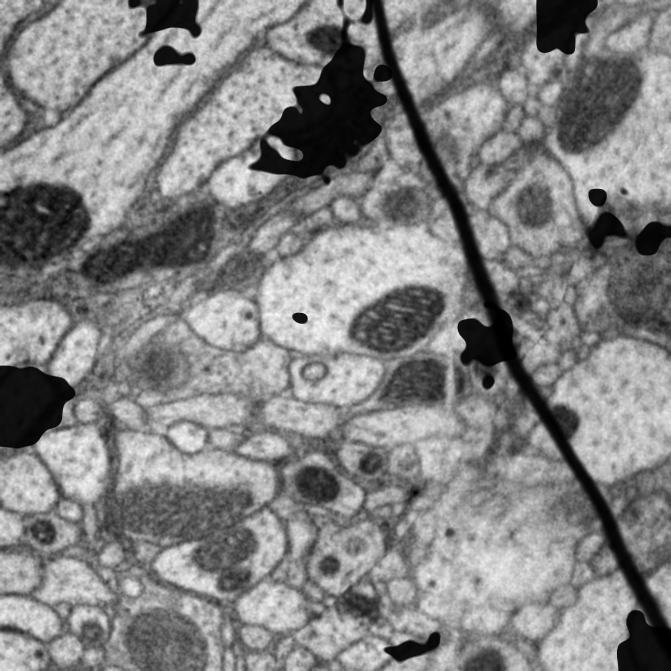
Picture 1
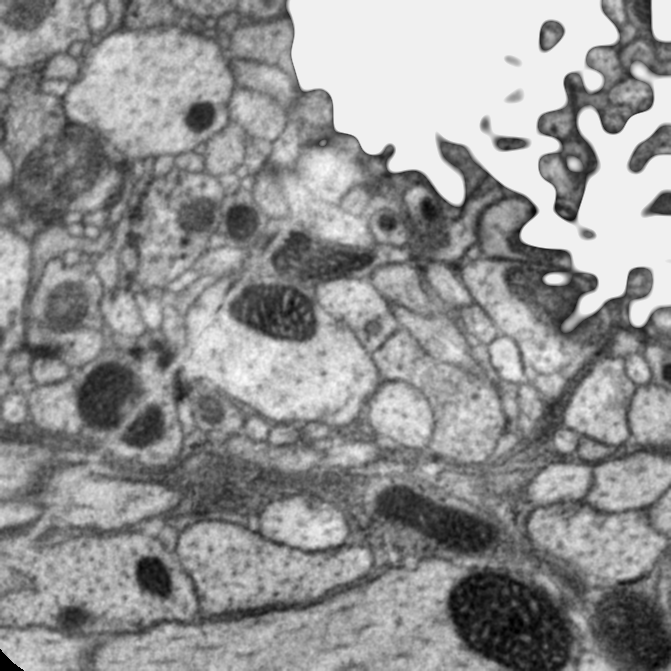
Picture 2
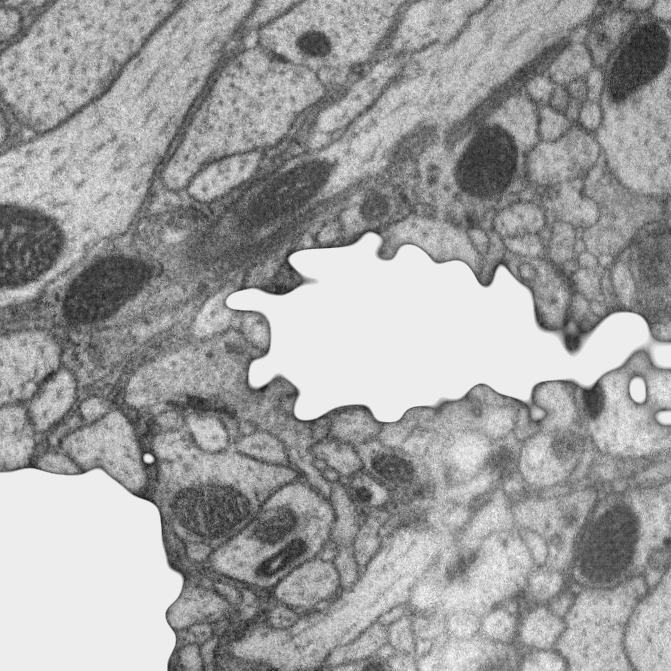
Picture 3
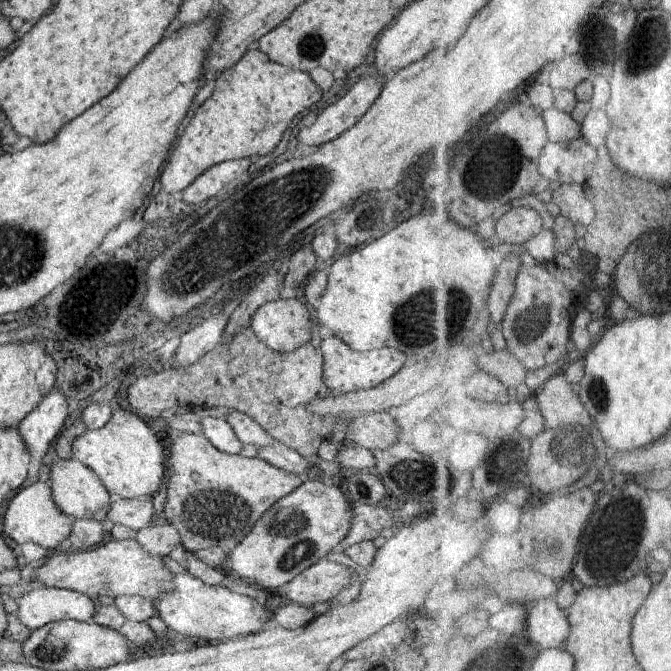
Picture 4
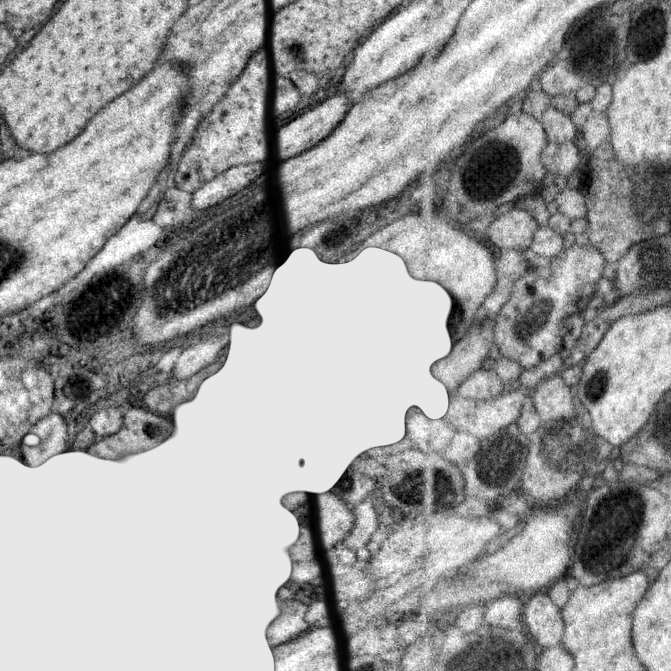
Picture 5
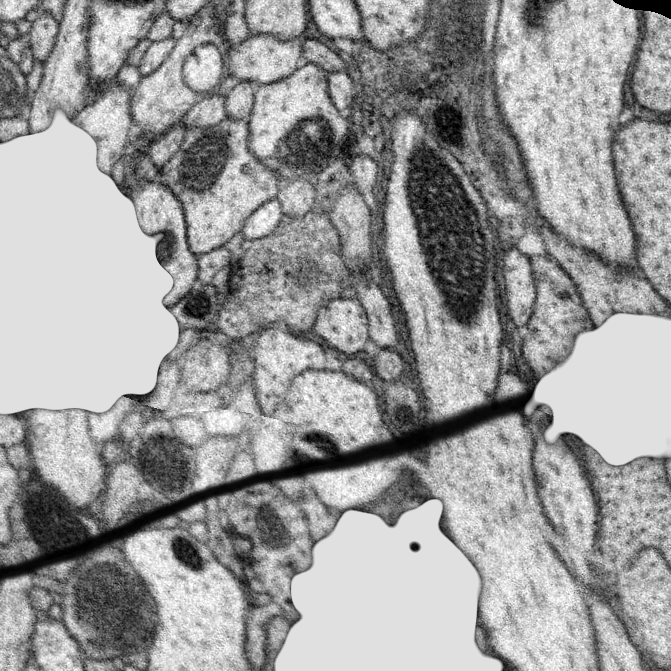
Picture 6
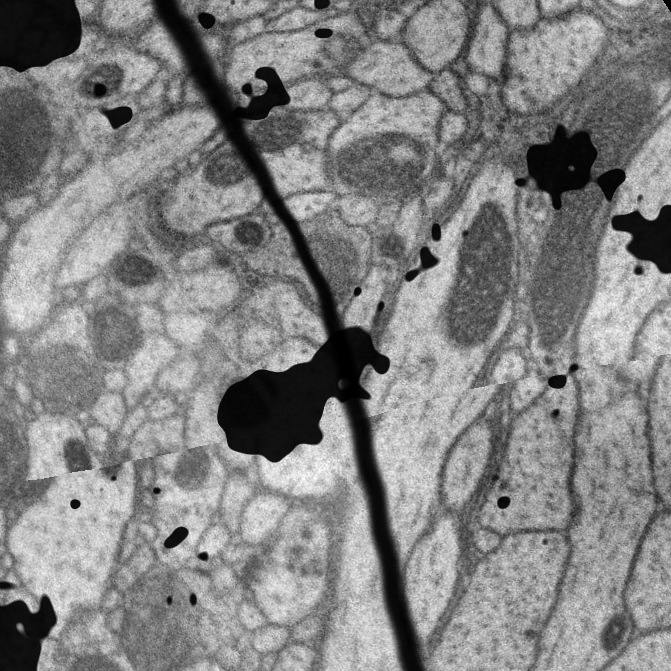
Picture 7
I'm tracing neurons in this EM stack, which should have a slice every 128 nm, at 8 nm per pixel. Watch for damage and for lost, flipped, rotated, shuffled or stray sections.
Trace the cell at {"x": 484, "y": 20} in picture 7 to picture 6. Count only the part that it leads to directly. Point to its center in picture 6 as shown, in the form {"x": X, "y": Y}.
{"x": 333, "y": 13}

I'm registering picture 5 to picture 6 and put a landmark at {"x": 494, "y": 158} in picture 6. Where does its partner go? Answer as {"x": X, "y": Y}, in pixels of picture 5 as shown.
{"x": 105, "y": 264}

